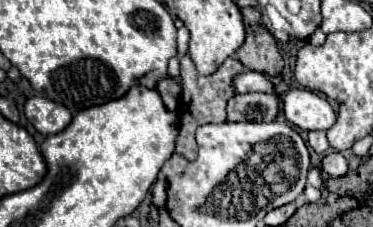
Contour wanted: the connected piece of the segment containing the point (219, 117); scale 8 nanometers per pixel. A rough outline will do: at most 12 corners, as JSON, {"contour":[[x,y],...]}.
{"contour":[[230,56],[202,76],[180,58],[182,96],[176,152],[196,158],[194,132],[226,120],[232,76],[244,66]]}

